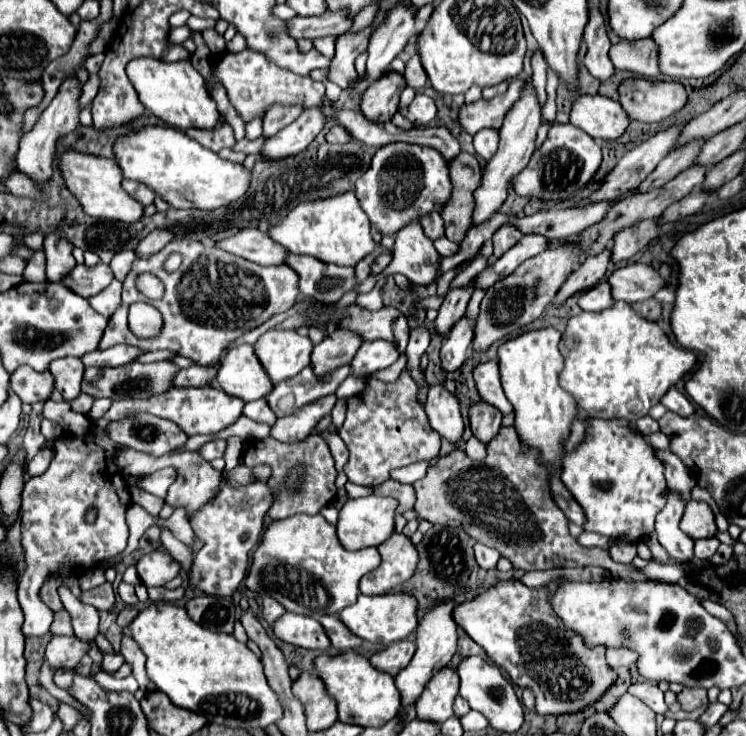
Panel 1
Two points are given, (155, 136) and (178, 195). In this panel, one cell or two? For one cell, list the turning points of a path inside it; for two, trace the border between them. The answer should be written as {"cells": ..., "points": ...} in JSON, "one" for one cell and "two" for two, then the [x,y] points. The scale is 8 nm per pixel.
{"cells":"one","points":[[184,169]]}

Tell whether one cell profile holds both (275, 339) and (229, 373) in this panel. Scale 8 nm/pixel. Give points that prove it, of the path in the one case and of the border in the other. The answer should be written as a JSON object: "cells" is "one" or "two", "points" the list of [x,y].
{"cells":"two","points":[[254,345],[255,353],[261,365],[263,365],[265,371],[267,371],[275,384]]}

